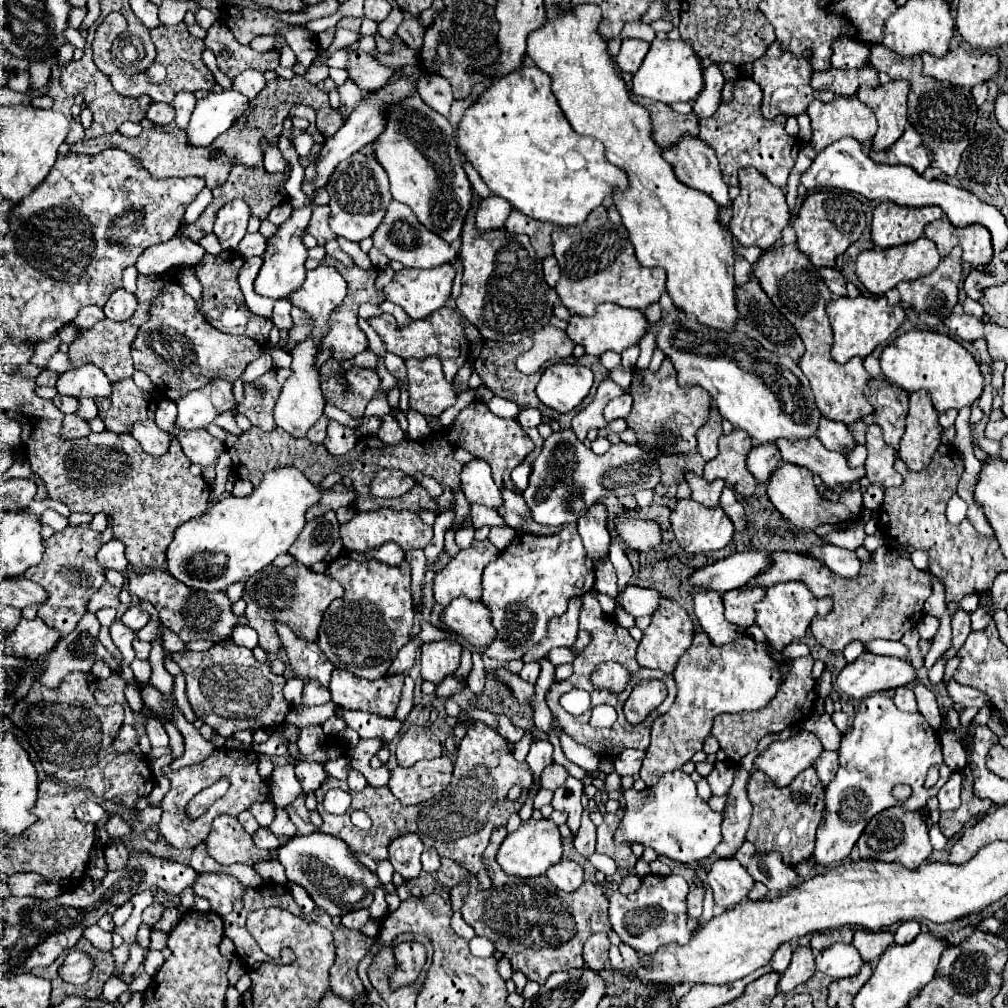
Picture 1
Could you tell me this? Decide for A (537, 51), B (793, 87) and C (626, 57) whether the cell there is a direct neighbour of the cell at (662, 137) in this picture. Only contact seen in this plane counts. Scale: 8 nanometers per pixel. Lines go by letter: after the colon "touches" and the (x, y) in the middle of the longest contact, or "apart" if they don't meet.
A: touches (650, 120)
B: apart
C: apart

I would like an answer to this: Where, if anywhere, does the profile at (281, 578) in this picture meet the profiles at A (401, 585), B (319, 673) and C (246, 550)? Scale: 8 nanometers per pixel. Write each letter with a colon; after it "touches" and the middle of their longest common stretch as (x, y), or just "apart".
A: touches (331, 601)
B: touches (292, 631)
C: touches (257, 571)

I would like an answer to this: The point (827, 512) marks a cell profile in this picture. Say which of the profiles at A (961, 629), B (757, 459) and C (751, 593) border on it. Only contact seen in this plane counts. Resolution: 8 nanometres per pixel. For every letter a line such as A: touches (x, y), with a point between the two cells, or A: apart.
A: apart
B: touches (773, 471)
C: apart

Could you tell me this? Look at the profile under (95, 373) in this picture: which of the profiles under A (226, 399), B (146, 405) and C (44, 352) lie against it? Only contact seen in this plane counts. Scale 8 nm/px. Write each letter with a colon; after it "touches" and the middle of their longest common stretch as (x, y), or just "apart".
A: apart
B: touches (107, 395)
C: apart

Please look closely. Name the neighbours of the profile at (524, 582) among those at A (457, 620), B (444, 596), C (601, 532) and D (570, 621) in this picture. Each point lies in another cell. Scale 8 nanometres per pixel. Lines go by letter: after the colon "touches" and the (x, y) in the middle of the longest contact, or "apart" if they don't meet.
A: touches (491, 622)
B: touches (482, 574)
C: touches (583, 546)
D: touches (558, 616)

